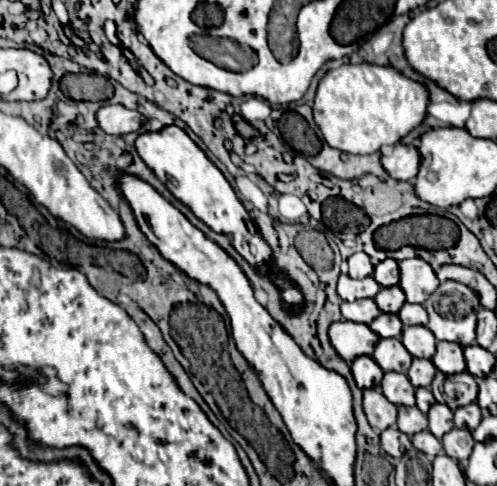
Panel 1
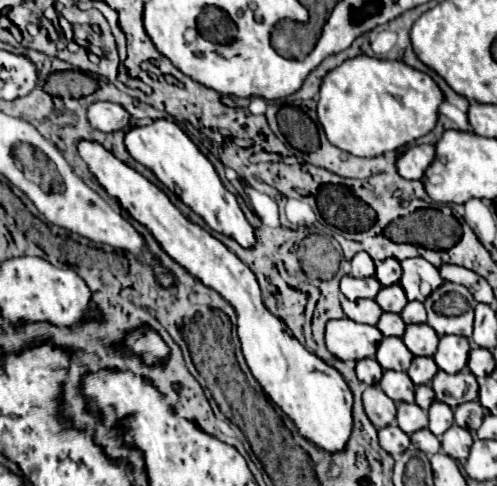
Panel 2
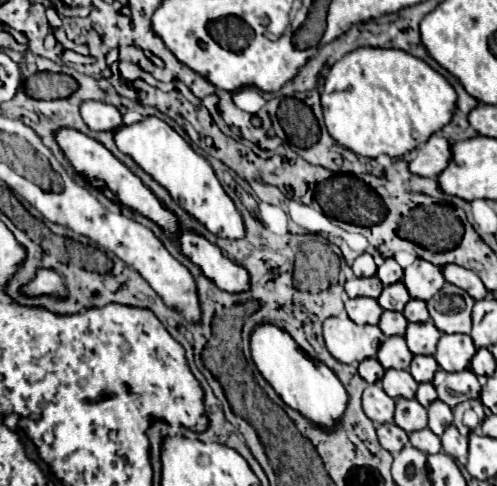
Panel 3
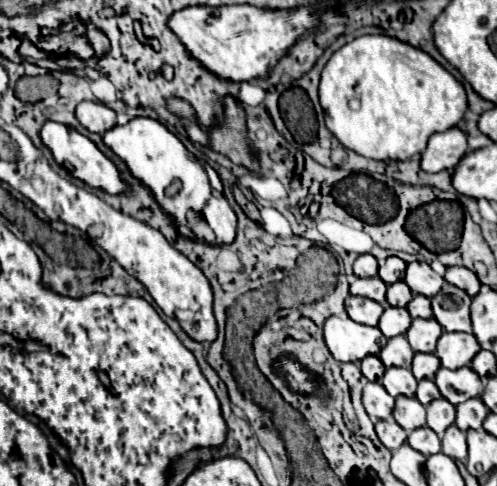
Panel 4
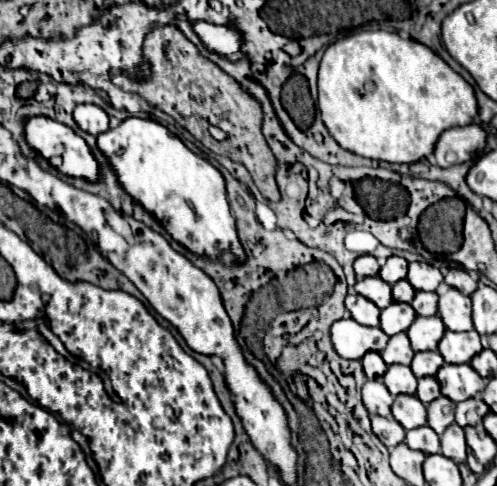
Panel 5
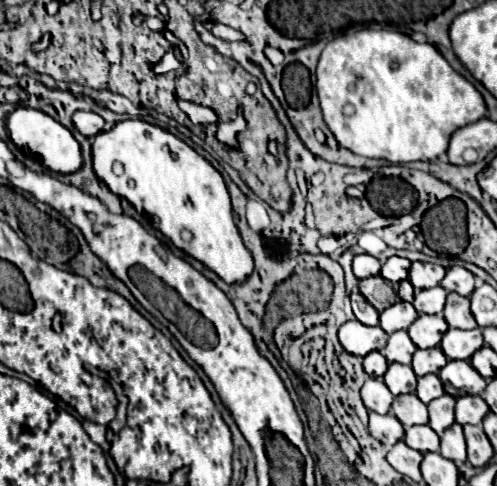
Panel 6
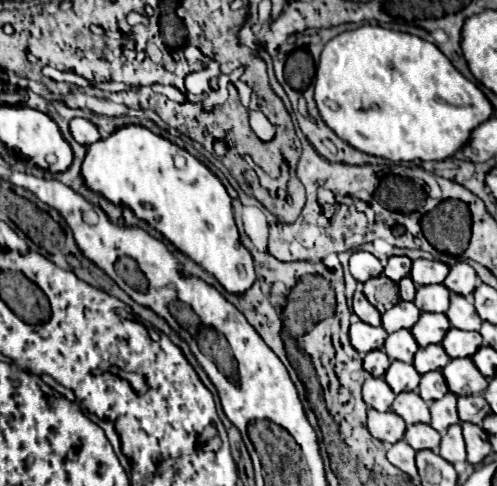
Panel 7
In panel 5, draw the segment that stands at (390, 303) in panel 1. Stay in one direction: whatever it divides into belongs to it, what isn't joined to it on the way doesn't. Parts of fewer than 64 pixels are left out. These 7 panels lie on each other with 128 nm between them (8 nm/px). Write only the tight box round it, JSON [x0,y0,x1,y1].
[392,280,416,302]

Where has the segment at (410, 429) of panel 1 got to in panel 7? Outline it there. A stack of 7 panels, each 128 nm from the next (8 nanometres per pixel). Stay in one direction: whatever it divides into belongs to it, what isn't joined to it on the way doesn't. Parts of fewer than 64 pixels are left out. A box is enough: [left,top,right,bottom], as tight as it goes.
[392,392,430,426]

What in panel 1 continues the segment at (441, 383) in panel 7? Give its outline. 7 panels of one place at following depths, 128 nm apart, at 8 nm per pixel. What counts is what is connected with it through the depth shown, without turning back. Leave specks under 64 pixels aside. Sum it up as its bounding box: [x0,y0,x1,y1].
[416,388,436,412]

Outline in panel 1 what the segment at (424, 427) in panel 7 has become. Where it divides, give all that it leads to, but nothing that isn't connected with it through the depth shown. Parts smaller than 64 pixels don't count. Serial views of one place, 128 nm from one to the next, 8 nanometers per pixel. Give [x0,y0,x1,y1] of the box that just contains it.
[412,430,442,458]

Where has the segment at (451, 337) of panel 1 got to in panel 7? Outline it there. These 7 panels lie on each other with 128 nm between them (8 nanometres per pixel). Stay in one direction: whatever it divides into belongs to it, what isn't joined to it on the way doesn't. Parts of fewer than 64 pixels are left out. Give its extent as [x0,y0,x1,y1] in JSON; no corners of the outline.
[446,294,480,330]

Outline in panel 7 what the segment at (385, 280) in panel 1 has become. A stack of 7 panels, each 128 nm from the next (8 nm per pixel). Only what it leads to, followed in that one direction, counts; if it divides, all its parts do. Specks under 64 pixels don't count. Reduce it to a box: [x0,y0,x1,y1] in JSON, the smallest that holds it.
[384,256,412,282]

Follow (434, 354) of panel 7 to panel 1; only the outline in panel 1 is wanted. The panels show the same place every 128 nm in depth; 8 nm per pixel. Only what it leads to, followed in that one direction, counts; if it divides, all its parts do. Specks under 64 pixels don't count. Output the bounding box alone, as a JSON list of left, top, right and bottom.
[408,360,436,388]

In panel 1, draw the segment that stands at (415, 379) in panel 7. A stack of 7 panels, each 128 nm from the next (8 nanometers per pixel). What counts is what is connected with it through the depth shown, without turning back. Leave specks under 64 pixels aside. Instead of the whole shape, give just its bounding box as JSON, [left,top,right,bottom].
[382,372,414,406]

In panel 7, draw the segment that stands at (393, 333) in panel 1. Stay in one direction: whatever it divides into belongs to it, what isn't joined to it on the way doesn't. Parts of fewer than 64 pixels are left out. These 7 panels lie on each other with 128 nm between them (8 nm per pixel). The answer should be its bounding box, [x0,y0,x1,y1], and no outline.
[382,302,420,332]

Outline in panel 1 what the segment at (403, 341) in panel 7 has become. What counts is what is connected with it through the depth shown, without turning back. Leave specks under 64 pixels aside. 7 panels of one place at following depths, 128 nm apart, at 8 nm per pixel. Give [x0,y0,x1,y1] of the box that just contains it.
[372,338,412,372]

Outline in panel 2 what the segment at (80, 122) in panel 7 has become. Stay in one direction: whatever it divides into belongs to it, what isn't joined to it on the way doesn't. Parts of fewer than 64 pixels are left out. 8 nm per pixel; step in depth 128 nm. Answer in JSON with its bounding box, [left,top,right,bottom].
[88,102,130,132]

